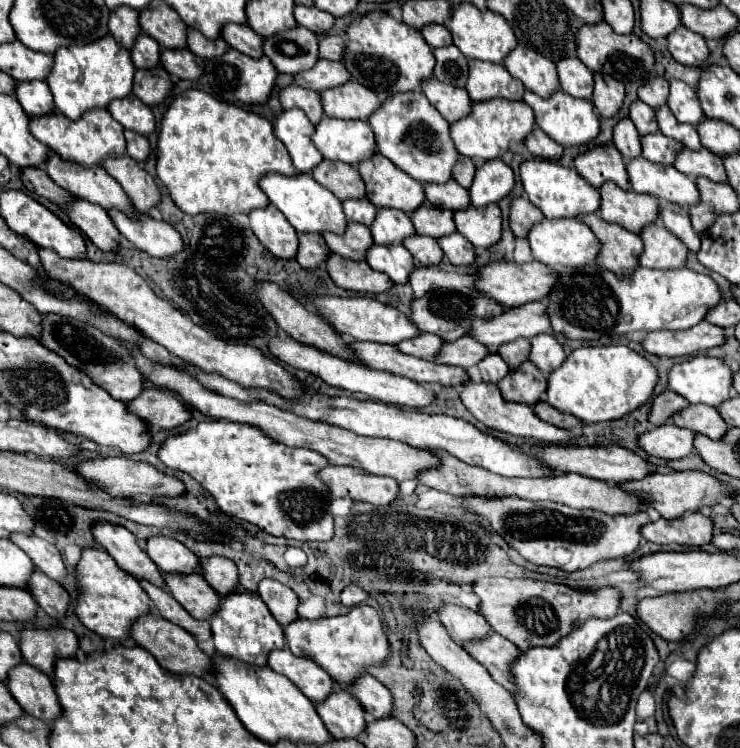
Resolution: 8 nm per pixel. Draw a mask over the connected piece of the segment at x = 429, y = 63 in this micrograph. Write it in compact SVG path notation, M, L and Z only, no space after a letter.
M365 16L347 28L347 50L343 62L359 84L369 84L369 88L381 98L387 98L399 92L419 90L423 82L433 78L433 64L437 60L433 60L433 50L425 44L421 32L391 16L385 16L379 22L371 22Z

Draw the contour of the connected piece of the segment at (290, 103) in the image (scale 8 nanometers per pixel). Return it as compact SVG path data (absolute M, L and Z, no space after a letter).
M287 86L285 90L281 90L281 104L285 110L293 110L299 108L307 114L307 118L317 124L317 120L323 120L323 104L319 98L319 92L301 88L301 86Z

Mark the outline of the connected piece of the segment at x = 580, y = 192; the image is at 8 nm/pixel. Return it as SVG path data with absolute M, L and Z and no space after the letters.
M527 160L521 164L521 180L529 200L545 214L545 218L577 218L595 214L601 206L601 194L575 168L563 168L549 160Z

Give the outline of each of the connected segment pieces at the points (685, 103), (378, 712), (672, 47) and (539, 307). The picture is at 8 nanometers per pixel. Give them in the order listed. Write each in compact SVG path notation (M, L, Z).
M671 80L671 92L669 92L667 106L681 122L689 122L697 126L699 122L705 120L705 114L701 112L701 104L697 104L695 88L691 88L689 84L681 80Z
M363 674L351 688L349 692L353 692L361 706L367 712L367 718L375 718L381 720L385 716L391 716L393 712L393 696L389 692L389 688L385 688L379 680L375 680L371 674Z
M679 26L675 32L671 32L667 42L669 42L669 52L673 54L673 58L685 66L699 68L709 58L709 48L705 38L699 34L693 34L685 26Z
M531 302L517 308L505 310L501 316L493 320L473 320L471 336L477 338L481 344L497 350L501 344L517 338L533 338L539 334L551 334L561 344L567 342L561 332L553 332L549 324L549 314L543 302Z

